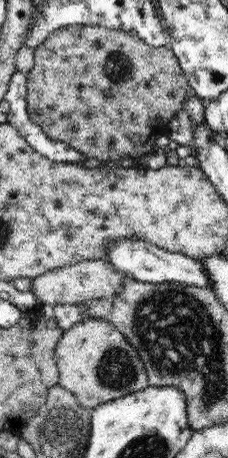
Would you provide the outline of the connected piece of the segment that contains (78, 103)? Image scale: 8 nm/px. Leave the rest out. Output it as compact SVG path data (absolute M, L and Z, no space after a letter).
M66 26L65 29L57 30L50 34L46 42L38 45L34 50L34 66L27 75L27 111L30 120L38 125L50 139L62 141L64 146L74 147L78 152L87 156L87 158L96 158L108 164L111 158L116 161L123 157L130 156L136 162L146 154L152 154L157 148L155 145L156 137L160 134L168 134L169 122L184 108L184 100L190 100L195 96L194 89L188 82L183 73L175 54L169 47L153 47L139 40L136 36L122 30L110 30L100 26Z

